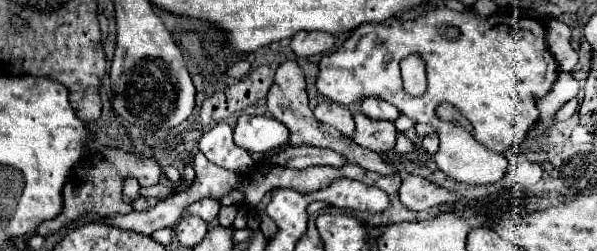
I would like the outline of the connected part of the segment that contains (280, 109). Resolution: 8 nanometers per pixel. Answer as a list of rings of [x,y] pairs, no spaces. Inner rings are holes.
[[[286,59],[284,63],[280,63],[280,67],[278,67],[278,71],[276,71],[276,77],[274,77],[274,85],[270,87],[266,101],[268,101],[268,113],[270,113],[274,119],[278,119],[280,123],[284,123],[284,125],[290,129],[290,133],[302,135],[302,139],[304,139],[306,145],[330,147],[330,149],[346,155],[350,163],[356,163],[356,165],[360,165],[360,167],[364,167],[364,169],[368,169],[368,171],[376,171],[376,173],[380,173],[380,175],[384,175],[384,177],[388,177],[388,175],[402,175],[394,165],[390,165],[388,161],[384,161],[382,155],[378,155],[378,153],[374,153],[374,151],[370,151],[370,149],[360,147],[360,145],[358,145],[356,141],[352,141],[350,137],[338,133],[338,129],[334,129],[334,127],[330,127],[330,125],[326,125],[326,123],[320,123],[320,121],[314,117],[312,109],[308,107],[304,71],[302,71],[302,67],[300,67],[294,59]]]

